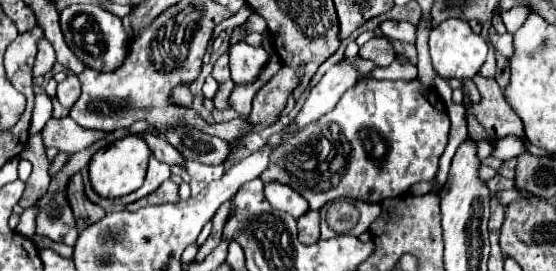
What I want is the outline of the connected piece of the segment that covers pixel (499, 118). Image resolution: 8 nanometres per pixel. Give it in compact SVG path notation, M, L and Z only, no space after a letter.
M479 73L472 80L477 87L480 87L483 94L481 94L481 104L475 104L469 112L479 118L479 122L487 128L487 132L495 138L503 138L507 134L523 136L523 122L505 102L496 80L484 78Z

